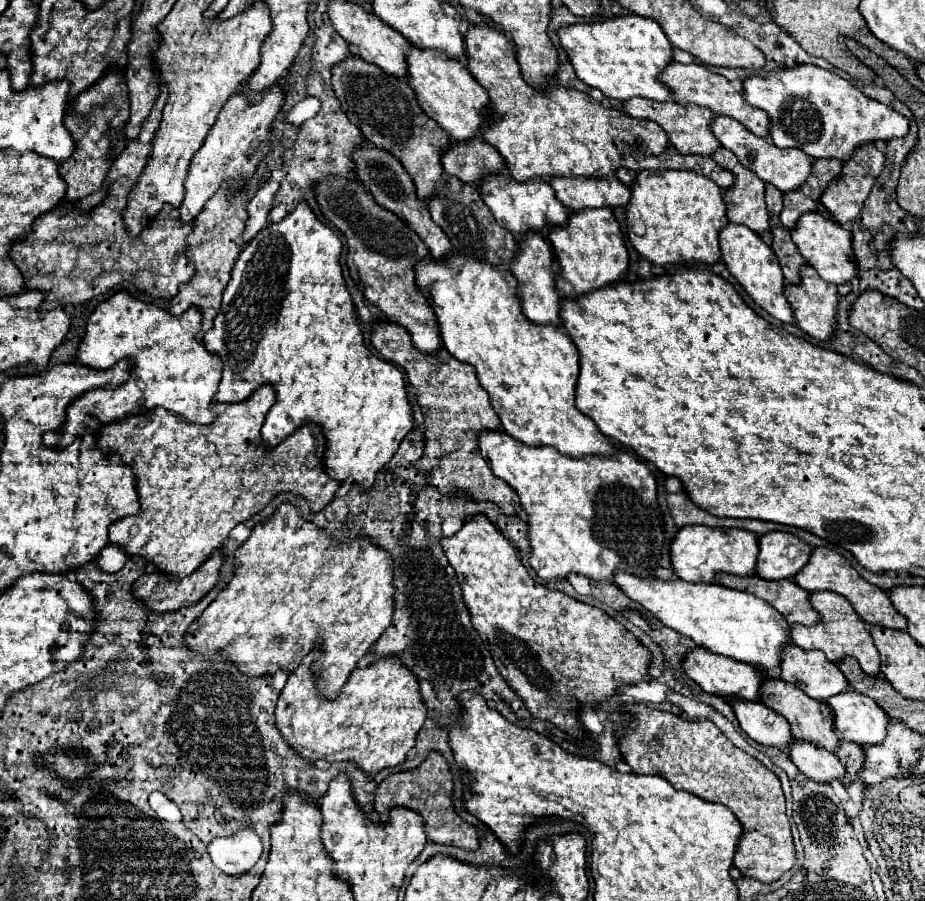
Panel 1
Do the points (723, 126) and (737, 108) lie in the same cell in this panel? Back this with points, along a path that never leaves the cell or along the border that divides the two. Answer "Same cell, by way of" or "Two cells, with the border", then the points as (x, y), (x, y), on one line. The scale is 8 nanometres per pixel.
Two cells, with the border (717, 115), (730, 116), (739, 121), (747, 130), (753, 132), (755, 136), (770, 139)

